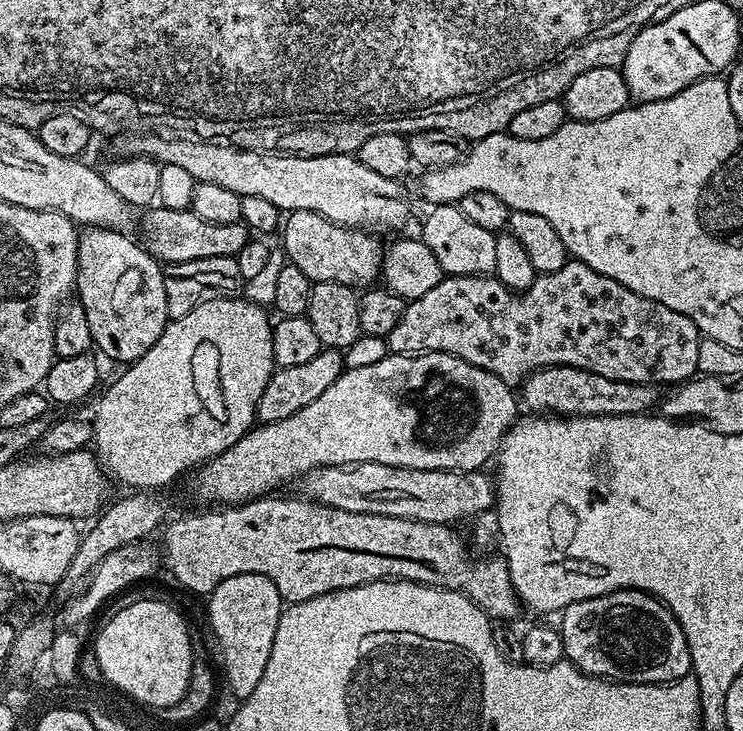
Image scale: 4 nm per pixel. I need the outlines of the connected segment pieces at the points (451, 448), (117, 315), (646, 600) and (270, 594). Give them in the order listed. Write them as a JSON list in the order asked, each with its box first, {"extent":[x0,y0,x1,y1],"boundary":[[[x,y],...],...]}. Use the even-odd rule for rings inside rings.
[{"extent":[196,352,518,506],"boundary":[[[421,352],[415,356],[389,354],[370,366],[345,368],[342,375],[310,406],[282,422],[257,423],[241,440],[222,454],[199,465],[196,492],[212,506],[246,504],[269,495],[291,480],[299,481],[315,468],[378,462],[414,470],[475,472],[495,457],[504,436],[516,423],[518,396],[494,374],[445,352]]]},{"extent":[74,226,170,366],"boundary":[[[88,226],[79,233],[79,238],[74,292],[82,310],[86,310],[86,322],[90,322],[95,351],[101,357],[104,355],[117,360],[120,366],[133,364],[142,358],[142,354],[146,354],[146,350],[150,350],[150,346],[154,346],[154,342],[158,342],[158,338],[162,338],[162,330],[170,319],[166,306],[164,268],[161,261],[148,253],[147,247],[140,245],[139,248],[132,241],[133,237],[123,232]]]},{"extent":[558,588,692,684],"boundary":[[[620,588],[604,596],[579,600],[566,606],[560,618],[558,627],[565,657],[569,664],[587,676],[616,680],[619,684],[675,684],[692,672],[686,634],[682,634],[682,626],[678,626],[678,618],[662,600],[657,600],[648,592],[639,592],[637,588]]]},{"extent":[207,574,282,702],"boundary":[[[238,574],[234,578],[226,578],[207,597],[208,624],[216,635],[216,644],[220,647],[220,656],[224,659],[224,680],[226,684],[243,702],[258,686],[262,673],[266,670],[266,662],[270,662],[270,650],[274,650],[274,634],[278,634],[278,622],[282,611],[282,601],[278,594],[278,586],[270,582],[262,574]]]}]

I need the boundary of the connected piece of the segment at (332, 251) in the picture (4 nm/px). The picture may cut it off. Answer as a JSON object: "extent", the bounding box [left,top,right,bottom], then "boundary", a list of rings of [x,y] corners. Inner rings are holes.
{"extent":[282,210,382,286],"boundary":[[[298,210],[282,224],[284,245],[282,251],[287,259],[306,278],[313,282],[338,282],[349,286],[368,286],[377,279],[382,263],[382,244],[375,235],[358,228],[343,228],[341,224],[330,222],[322,214],[310,210]]]}

